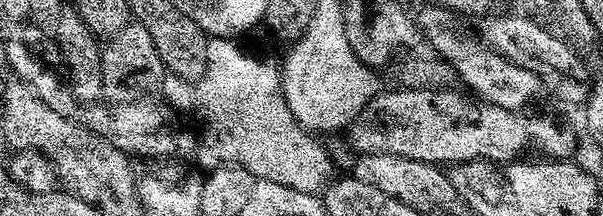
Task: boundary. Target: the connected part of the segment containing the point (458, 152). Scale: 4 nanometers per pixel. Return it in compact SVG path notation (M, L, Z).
M393 87L393 90L390 93L385 93L385 91L378 91L376 95L367 103L367 107L363 107L363 111L359 111L359 115L352 121L350 125L347 127L347 134L349 133L349 145L356 151L358 154L362 153L386 153L387 155L403 155L407 159L415 159L416 161L428 161L430 163L442 163L441 161L449 161L448 163L460 163L463 161L476 161L478 159L482 161L496 161L498 163L508 163L514 159L520 158L522 155L529 155L525 153L537 153L533 155L540 155L545 159L569 159L574 156L573 154L573 133L569 129L564 129L563 126L560 125L559 122L556 121L553 117L544 117L541 113L529 113L533 111L514 111L511 109L504 109L503 107L499 107L498 105L493 105L490 101L482 101L478 100L476 96L470 95L468 92L460 91L461 93L456 93L458 90L456 88L450 87L447 89L407 89L404 87Z

